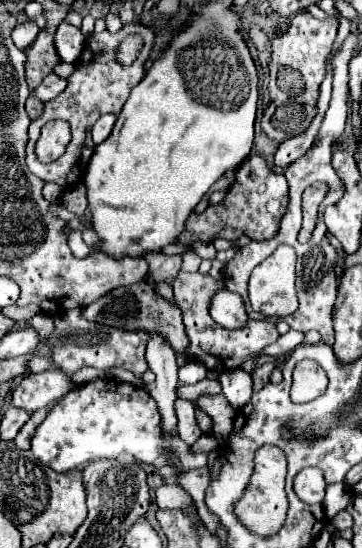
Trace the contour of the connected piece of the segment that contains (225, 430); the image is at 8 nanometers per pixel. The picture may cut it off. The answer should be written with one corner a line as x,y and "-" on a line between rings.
222,393
217,395
202,395
198,398
197,406
202,408
213,420
212,432
219,440
220,446
225,446
232,434
236,412
230,408

